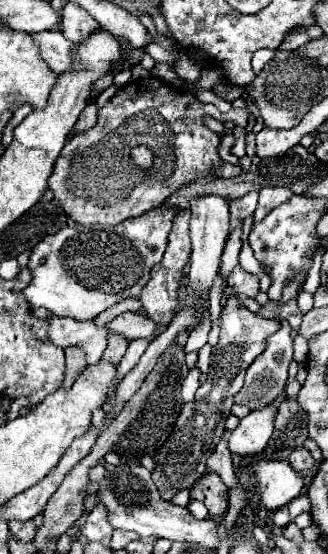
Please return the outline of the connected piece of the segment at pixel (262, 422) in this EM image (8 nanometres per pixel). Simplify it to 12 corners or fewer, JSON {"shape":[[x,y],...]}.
{"shape":[[273,405],[251,411],[231,431],[231,455],[263,451],[273,431]]}

